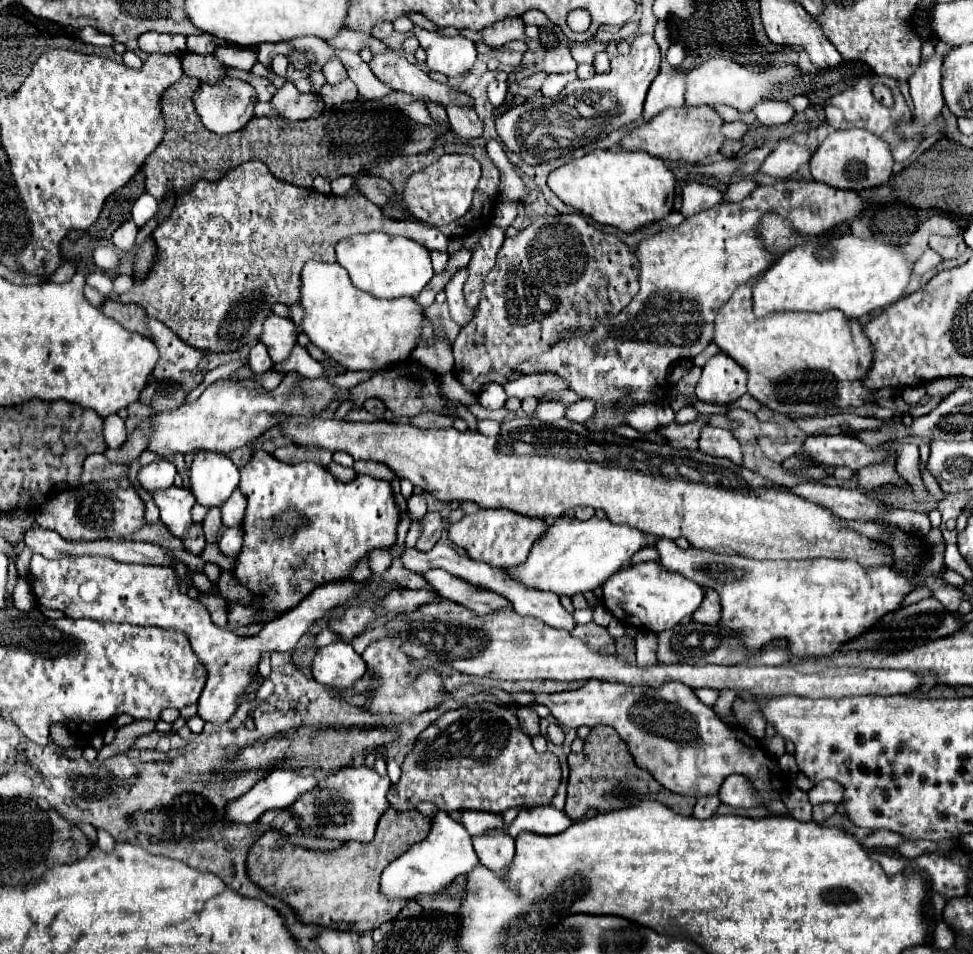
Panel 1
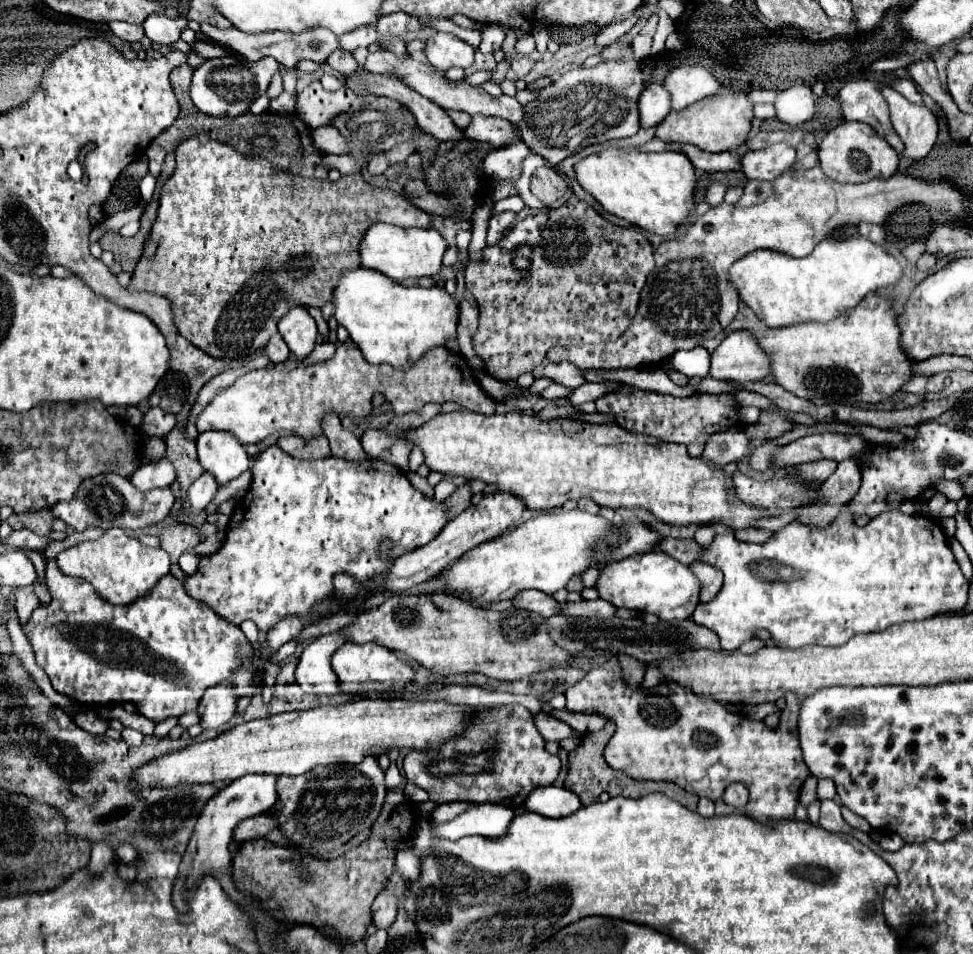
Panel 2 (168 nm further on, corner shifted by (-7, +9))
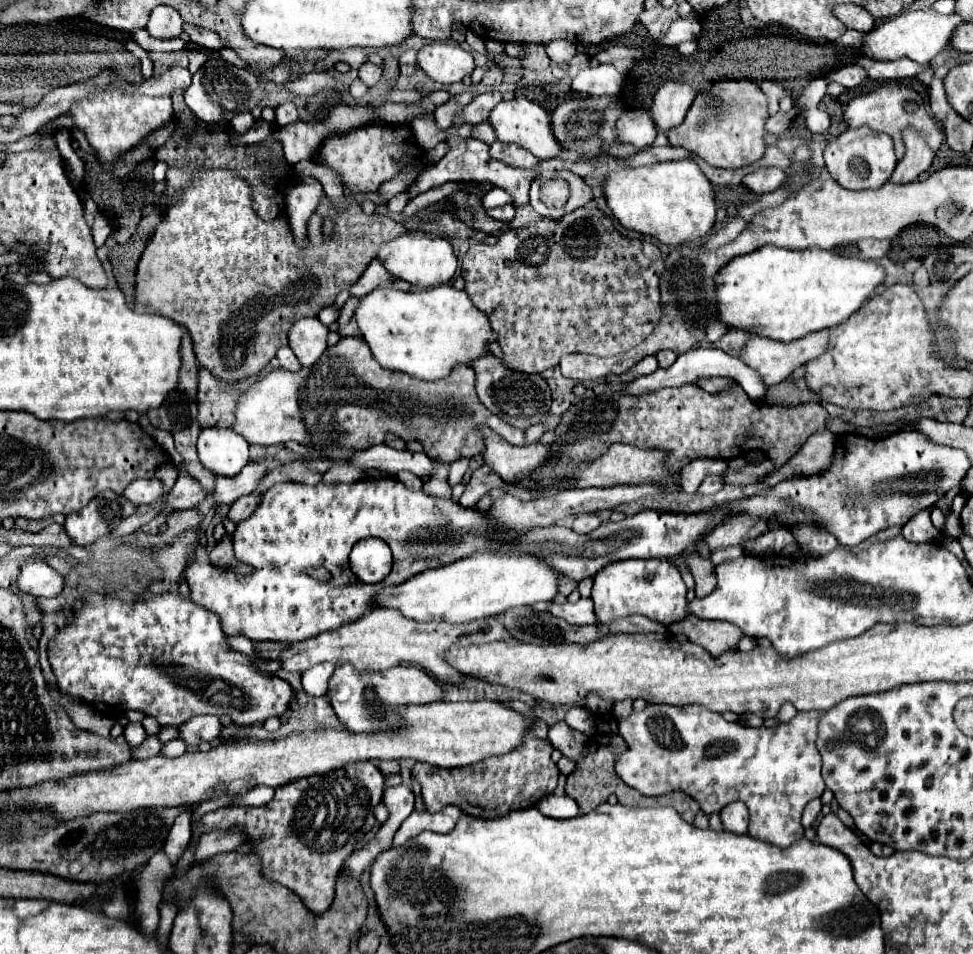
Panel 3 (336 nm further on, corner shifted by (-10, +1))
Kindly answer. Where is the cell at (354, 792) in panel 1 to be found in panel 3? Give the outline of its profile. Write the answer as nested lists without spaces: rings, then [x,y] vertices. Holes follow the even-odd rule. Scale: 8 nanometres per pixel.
[[[358,762],[356,766],[346,766],[340,770],[332,770],[324,776],[310,776],[296,782],[288,782],[286,786],[276,788],[274,802],[262,807],[221,807],[208,812],[200,820],[200,830],[210,832],[216,828],[238,826],[250,834],[250,842],[256,846],[256,854],[262,858],[262,872],[266,878],[276,880],[296,892],[302,902],[312,912],[324,912],[334,900],[334,880],[342,870],[346,858],[356,850],[358,842],[364,840],[366,832],[376,824],[374,810],[382,802],[382,772],[372,762]]]

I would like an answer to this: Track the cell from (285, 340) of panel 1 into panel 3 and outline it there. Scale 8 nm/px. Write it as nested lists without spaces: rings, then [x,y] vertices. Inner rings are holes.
[[[300,318],[288,334],[288,344],[302,366],[312,366],[326,350],[328,328],[318,318]]]

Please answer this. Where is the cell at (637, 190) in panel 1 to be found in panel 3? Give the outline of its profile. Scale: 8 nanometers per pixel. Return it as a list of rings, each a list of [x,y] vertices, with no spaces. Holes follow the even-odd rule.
[[[690,158],[612,170],[602,184],[602,192],[606,196],[608,208],[624,228],[654,236],[664,244],[698,240],[714,226],[716,204],[712,184]]]

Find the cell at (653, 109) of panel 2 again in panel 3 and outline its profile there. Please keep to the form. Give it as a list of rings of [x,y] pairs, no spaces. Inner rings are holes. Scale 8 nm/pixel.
[[[628,110],[620,116],[616,122],[618,138],[622,144],[632,144],[636,148],[648,148],[652,146],[658,128],[652,120],[652,114],[648,110]]]

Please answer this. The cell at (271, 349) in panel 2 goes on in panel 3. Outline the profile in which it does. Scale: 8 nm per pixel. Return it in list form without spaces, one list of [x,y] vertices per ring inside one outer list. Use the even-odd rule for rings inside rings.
[[[288,346],[278,348],[278,352],[276,352],[276,360],[278,360],[278,364],[280,364],[282,368],[286,368],[286,370],[290,370],[290,372],[296,372],[298,368],[302,368],[300,362],[296,360],[294,352],[292,352]]]

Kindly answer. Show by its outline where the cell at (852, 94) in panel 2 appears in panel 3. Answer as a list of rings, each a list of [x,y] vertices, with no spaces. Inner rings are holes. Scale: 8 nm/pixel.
[[[888,82],[888,84],[880,86],[878,90],[870,92],[870,94],[860,94],[860,96],[852,98],[848,102],[846,110],[844,110],[844,122],[846,122],[848,128],[868,126],[874,132],[888,134],[894,140],[894,150],[896,150],[896,158],[898,160],[904,156],[904,144],[902,144],[902,138],[900,138],[902,126],[915,125],[918,132],[925,136],[928,145],[934,150],[934,154],[936,154],[944,141],[944,133],[941,126],[937,123],[936,118],[932,118],[924,110],[924,100],[920,98],[920,94],[910,90],[910,88],[906,88],[906,86],[902,86],[902,84],[894,84],[894,82]]]

